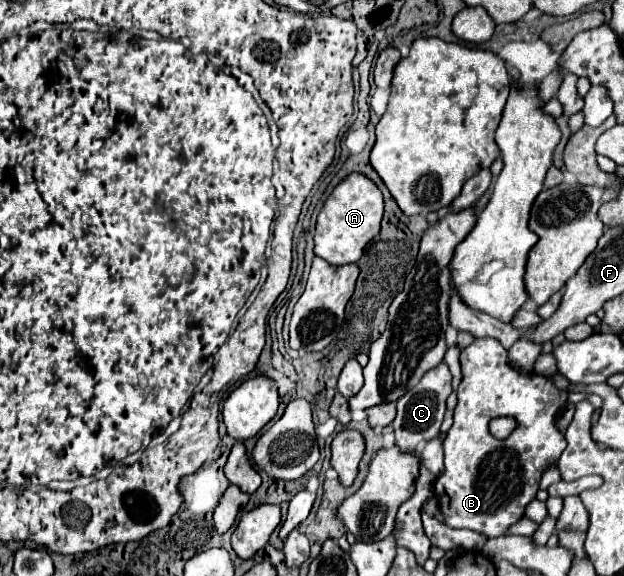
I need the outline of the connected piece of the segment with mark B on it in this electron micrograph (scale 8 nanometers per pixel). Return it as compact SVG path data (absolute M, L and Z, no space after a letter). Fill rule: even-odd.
M476 339L460 353L462 381L458 387L458 405L454 411L454 425L444 439L444 473L436 479L434 491L446 525L456 529L472 529L488 537L500 537L524 515L524 507L536 497L540 475L558 461L566 449L566 437L556 427L556 415L568 401L568 393L558 389L552 379L542 375L512 375L506 361L506 349L492 339ZM494 417L516 419L516 429L510 437L498 441L490 435L488 423Z

